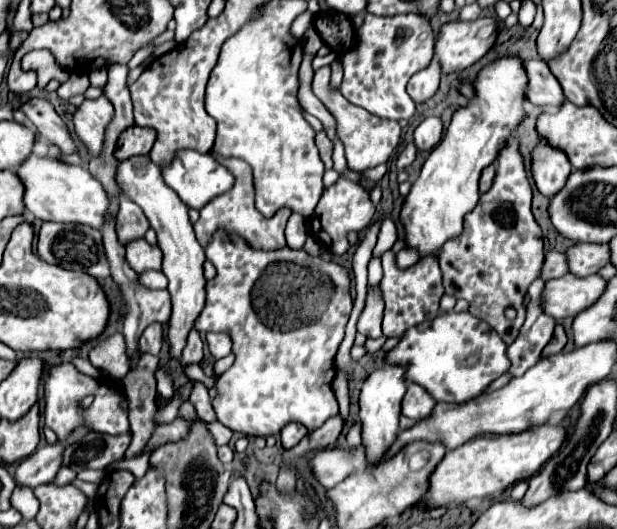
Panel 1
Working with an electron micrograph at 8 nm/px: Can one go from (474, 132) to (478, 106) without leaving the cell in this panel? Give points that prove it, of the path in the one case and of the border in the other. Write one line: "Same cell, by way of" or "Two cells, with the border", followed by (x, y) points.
Same cell, by way of (478, 119)

